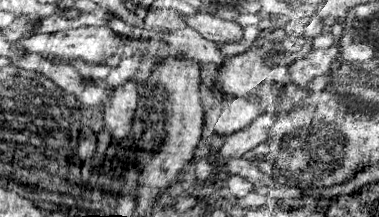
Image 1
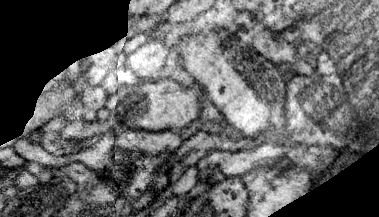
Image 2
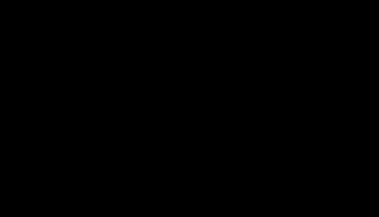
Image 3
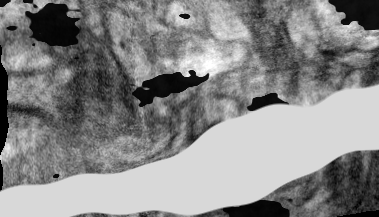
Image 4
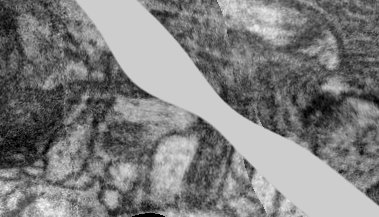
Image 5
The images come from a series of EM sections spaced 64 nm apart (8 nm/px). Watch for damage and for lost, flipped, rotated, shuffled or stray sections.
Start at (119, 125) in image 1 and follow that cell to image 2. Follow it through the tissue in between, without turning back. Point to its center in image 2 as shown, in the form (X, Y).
(278, 50)

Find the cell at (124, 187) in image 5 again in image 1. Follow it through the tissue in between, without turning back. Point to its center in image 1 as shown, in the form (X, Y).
(221, 31)

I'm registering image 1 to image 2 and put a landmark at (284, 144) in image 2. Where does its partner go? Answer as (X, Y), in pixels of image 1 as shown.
(158, 183)

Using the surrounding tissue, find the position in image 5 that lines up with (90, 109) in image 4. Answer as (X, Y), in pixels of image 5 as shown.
(15, 114)

